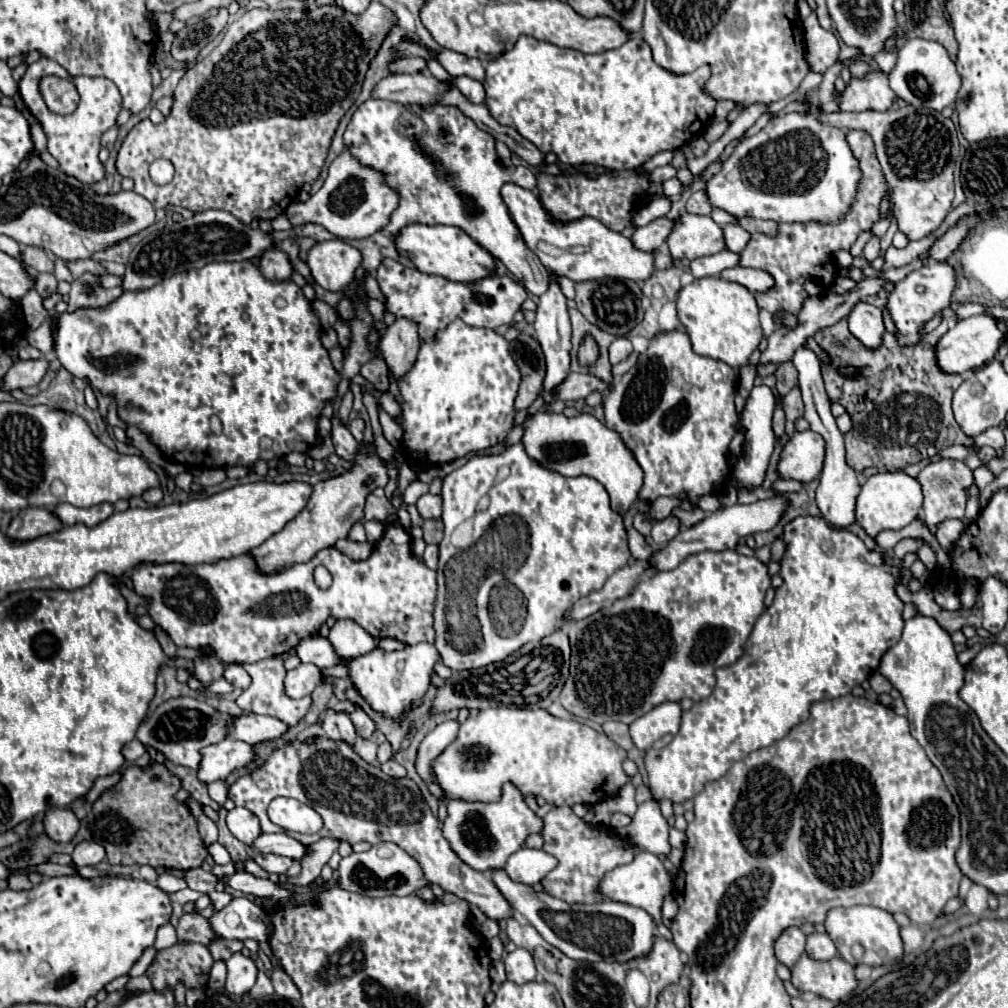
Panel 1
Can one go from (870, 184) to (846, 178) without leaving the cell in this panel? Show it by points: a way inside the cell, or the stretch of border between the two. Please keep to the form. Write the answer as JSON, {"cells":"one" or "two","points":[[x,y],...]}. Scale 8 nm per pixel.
{"cells":"two","points":[[781,223],[817,222],[837,224],[846,218],[854,203],[854,198],[862,179],[860,161],[857,161],[848,144],[846,138],[847,131]]}

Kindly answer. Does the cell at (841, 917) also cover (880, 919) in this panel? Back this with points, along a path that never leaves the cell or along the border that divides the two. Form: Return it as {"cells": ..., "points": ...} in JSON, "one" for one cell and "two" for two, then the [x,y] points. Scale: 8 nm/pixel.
{"cells":"one","points":[[852,929]]}

